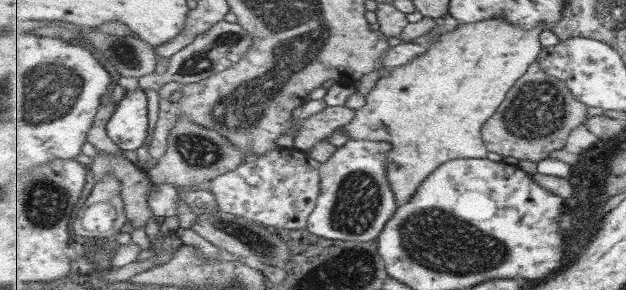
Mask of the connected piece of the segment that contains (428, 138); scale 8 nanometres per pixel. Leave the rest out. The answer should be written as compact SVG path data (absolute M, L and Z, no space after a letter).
M504 18L460 23L453 31L440 33L424 56L394 67L392 74L377 80L373 90L365 96L366 104L355 109L354 118L342 128L349 139L388 142L393 147L388 154L387 177L399 206L410 202L426 178L446 162L488 156L482 128L501 108L510 90L537 62L543 50L541 32L542 28L522 30Z

